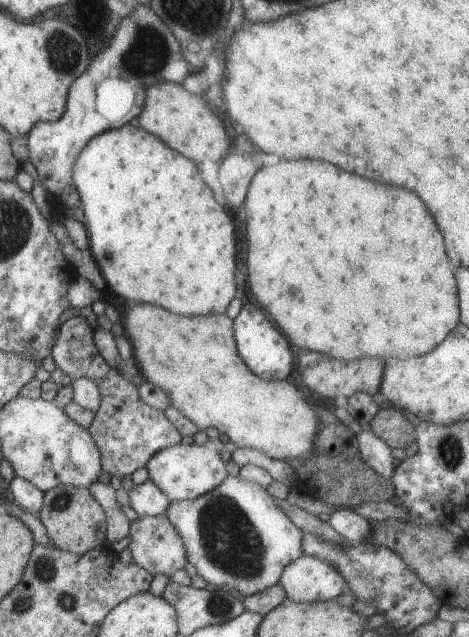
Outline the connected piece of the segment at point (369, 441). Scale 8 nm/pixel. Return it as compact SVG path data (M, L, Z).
M372 430L357 433L356 441L365 464L383 478L392 480L395 466L392 449Z

